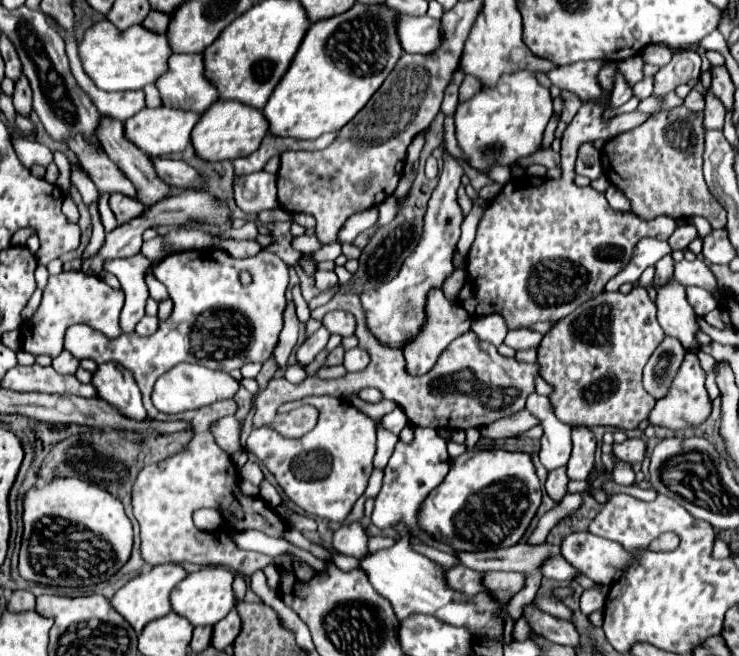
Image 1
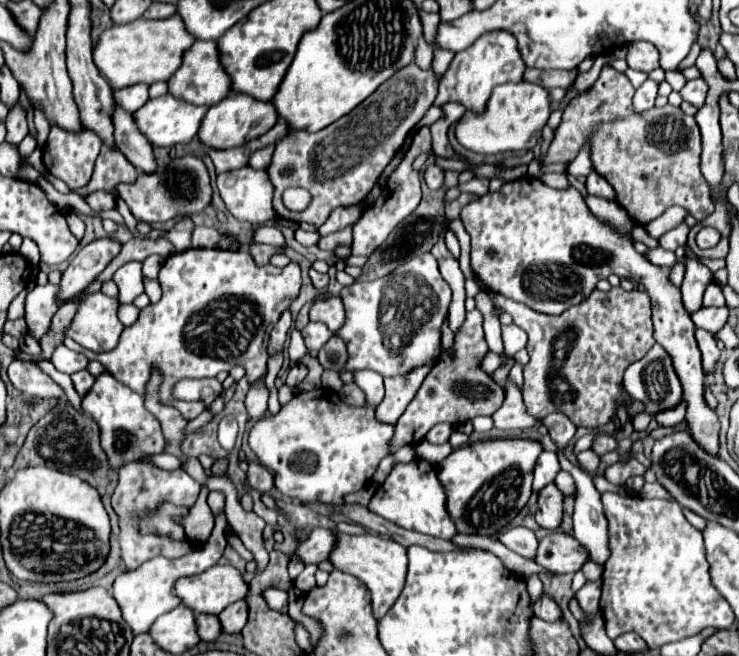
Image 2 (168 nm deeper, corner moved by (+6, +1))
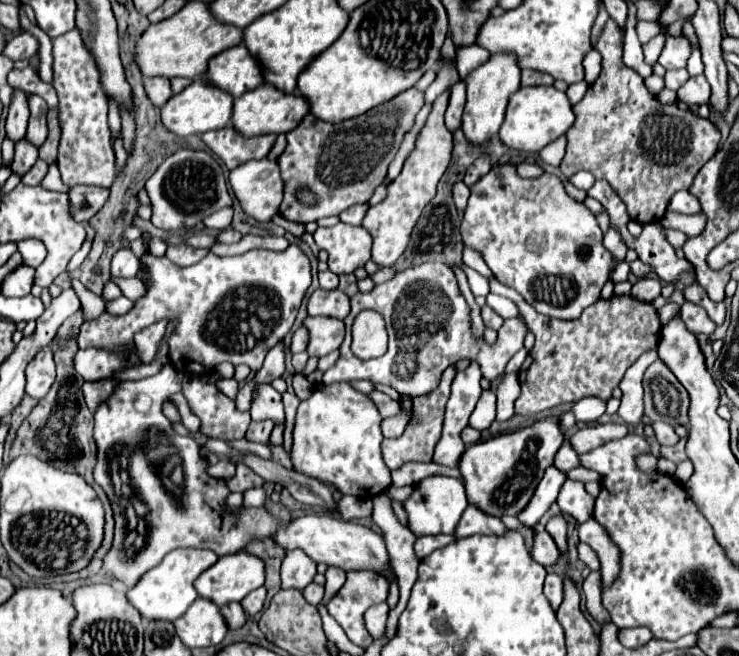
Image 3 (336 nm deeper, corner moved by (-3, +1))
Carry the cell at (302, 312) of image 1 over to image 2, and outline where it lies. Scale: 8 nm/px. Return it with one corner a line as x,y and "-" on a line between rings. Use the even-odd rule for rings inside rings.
292,329
290,333
290,343
288,343
288,355
292,361
298,361
302,355
306,353
306,345
304,345
304,339
302,339
302,333

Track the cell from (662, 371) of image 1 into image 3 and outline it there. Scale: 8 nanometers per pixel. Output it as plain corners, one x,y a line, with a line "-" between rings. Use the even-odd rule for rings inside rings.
657,359
643,377
645,415
655,423
663,421
673,427
689,427
689,395
687,389
671,375
669,367

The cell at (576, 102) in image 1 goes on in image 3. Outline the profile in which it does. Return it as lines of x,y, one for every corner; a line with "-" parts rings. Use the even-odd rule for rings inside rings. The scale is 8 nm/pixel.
609,19
597,43
593,45
603,57
601,75
593,85
589,85
585,97
577,105
573,105
577,119
575,119
575,125
565,135
567,151
559,169
567,179
581,169
593,173
595,179
605,179
613,187
613,191
619,195
619,199
625,203
627,213
633,221
651,223
651,221
663,219
669,199
679,189
691,187
697,171
717,153
721,133
709,119
681,111
677,105
659,103
659,99
647,91
641,75
637,75
633,69
629,69
621,61
623,37
625,37
625,31
613,19

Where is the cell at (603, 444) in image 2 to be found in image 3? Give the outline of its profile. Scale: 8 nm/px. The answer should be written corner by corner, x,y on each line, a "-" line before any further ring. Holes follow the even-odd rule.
605,423
605,425
595,425
595,427
583,427
579,429
571,439
571,447
577,453
587,453
611,439
619,439
623,435
627,435
627,425
621,423

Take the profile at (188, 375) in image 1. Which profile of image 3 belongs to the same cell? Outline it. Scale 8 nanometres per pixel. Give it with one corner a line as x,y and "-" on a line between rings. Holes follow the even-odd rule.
197,377
183,379
183,395
191,413
201,421
199,431
211,439
241,439
249,427
249,413
241,413
235,401
223,395
215,385
201,383

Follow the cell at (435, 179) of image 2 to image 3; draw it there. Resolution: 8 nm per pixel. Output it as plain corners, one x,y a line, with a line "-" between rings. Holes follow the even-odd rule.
457,181
457,183
453,185
453,199
455,199
457,209
465,211
465,207
467,207
467,199
469,199
469,187
467,187
463,181

